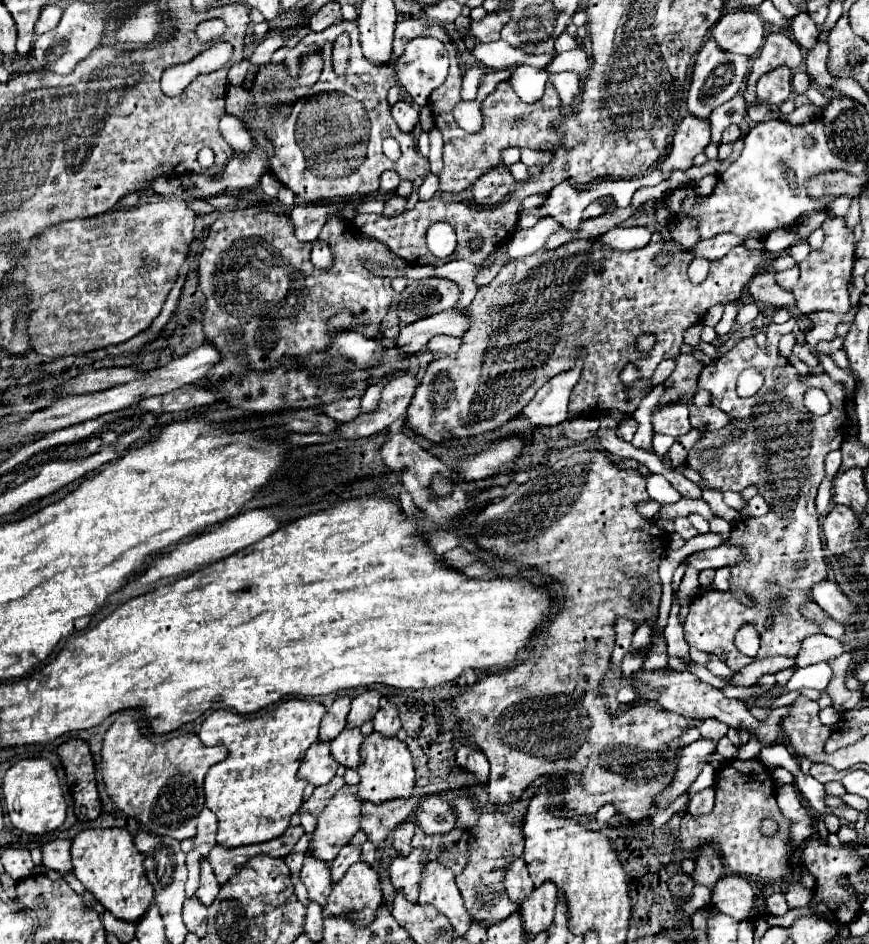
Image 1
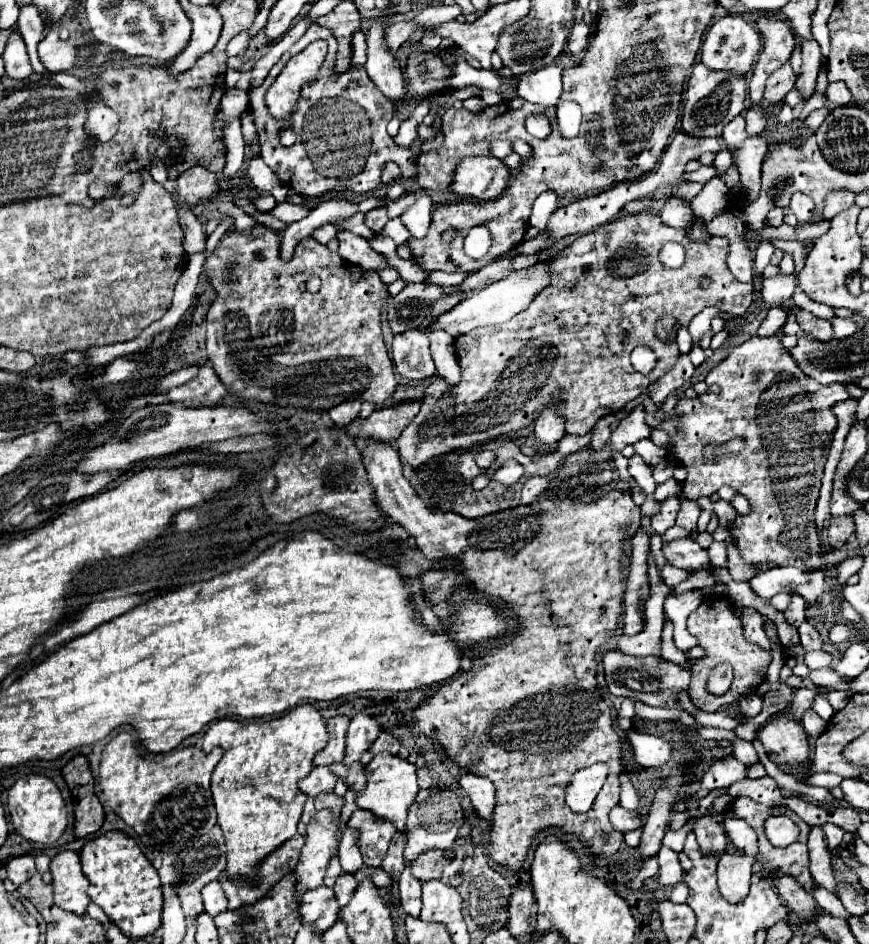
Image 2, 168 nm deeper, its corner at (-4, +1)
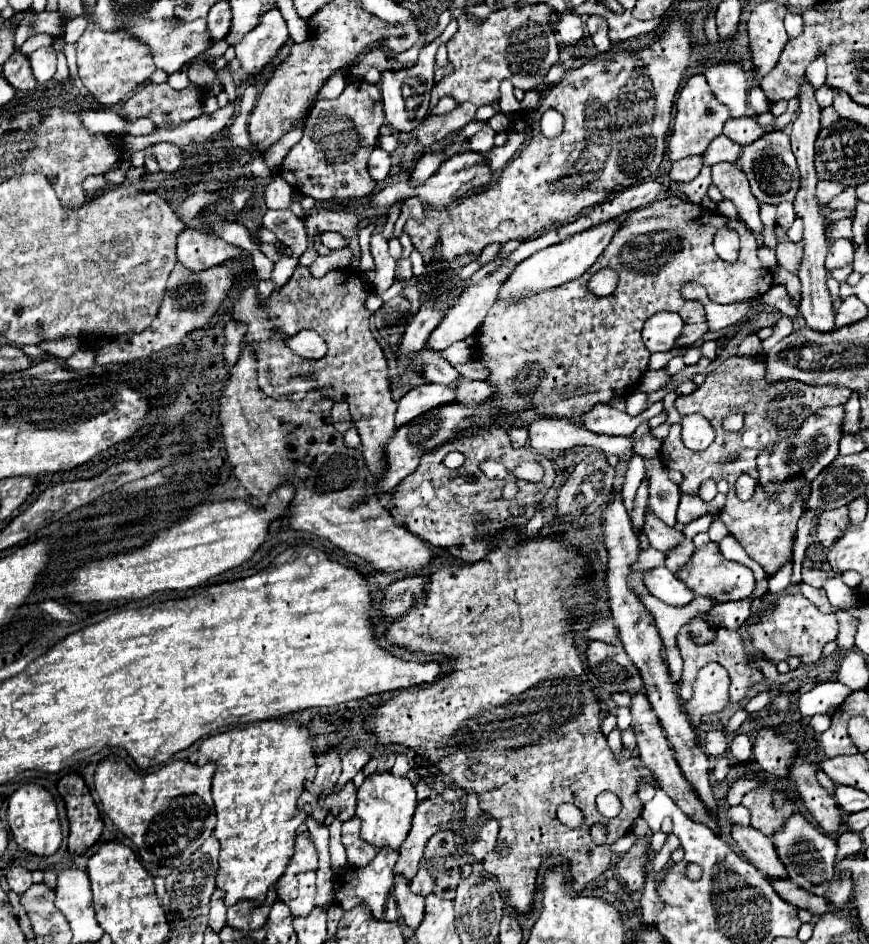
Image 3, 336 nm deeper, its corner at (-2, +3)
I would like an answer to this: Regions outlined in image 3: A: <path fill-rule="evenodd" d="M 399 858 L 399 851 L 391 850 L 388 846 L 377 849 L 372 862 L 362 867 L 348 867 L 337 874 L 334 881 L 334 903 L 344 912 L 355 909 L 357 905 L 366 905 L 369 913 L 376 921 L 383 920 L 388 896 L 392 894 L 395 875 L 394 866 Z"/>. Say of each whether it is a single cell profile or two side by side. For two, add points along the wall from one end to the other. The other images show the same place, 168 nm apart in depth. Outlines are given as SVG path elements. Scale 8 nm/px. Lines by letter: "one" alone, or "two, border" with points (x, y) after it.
A: one

